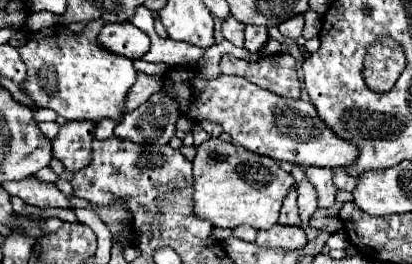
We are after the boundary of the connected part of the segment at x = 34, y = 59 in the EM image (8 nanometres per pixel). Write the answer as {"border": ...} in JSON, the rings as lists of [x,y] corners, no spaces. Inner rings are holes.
{"border":[[[93,19],[91,23],[85,23],[83,31],[69,33],[69,31],[57,31],[51,27],[31,33],[29,41],[21,45],[17,51],[27,65],[27,83],[23,83],[21,91],[37,105],[53,109],[57,115],[73,121],[73,119],[93,119],[99,121],[103,117],[119,119],[123,111],[123,99],[129,91],[129,87],[135,83],[137,69],[133,67],[131,59],[123,59],[123,55],[111,55],[111,51],[99,47],[97,35],[103,29],[103,19]]]}

